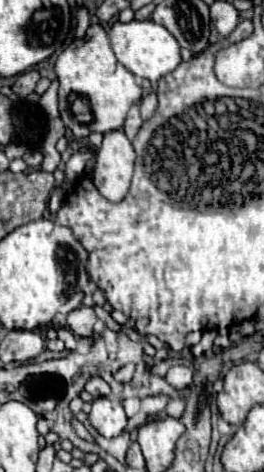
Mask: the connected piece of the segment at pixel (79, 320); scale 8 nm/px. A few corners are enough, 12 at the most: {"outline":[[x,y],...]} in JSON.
{"outline":[[89,307],[69,313],[67,325],[85,339],[95,337],[97,317]]}

